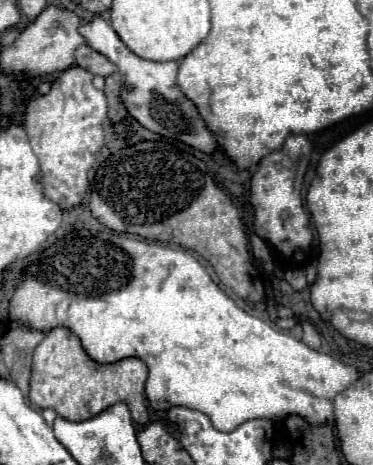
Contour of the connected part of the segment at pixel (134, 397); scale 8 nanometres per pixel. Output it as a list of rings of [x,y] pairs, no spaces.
[[[56,327],[46,333],[44,341],[34,351],[32,375],[28,379],[28,395],[22,393],[22,397],[30,405],[30,409],[38,411],[40,415],[44,409],[54,409],[60,417],[68,421],[86,421],[122,401],[128,405],[134,423],[144,425],[148,421],[148,409],[144,403],[146,377],[148,367],[144,361],[130,357],[118,363],[100,365],[86,355],[80,339],[72,331]]]

